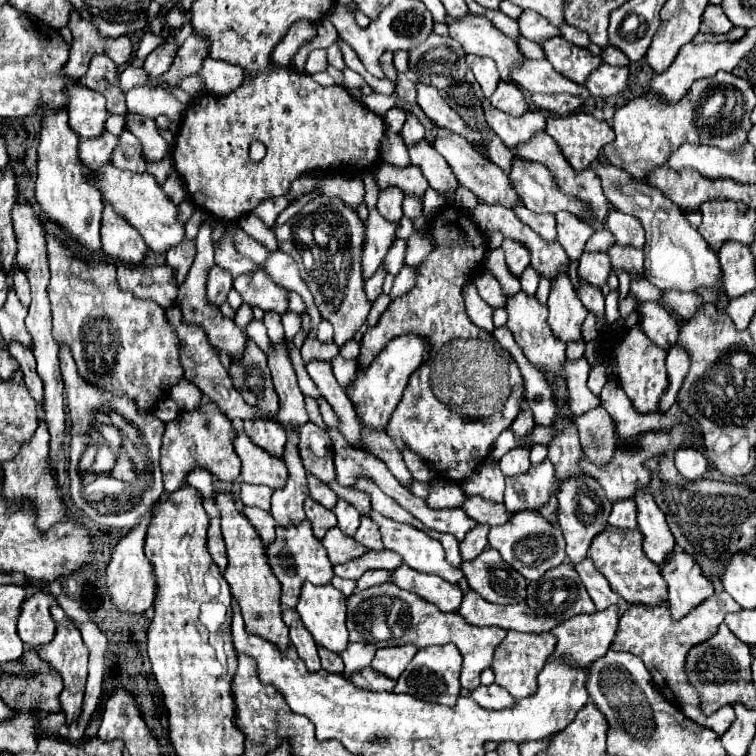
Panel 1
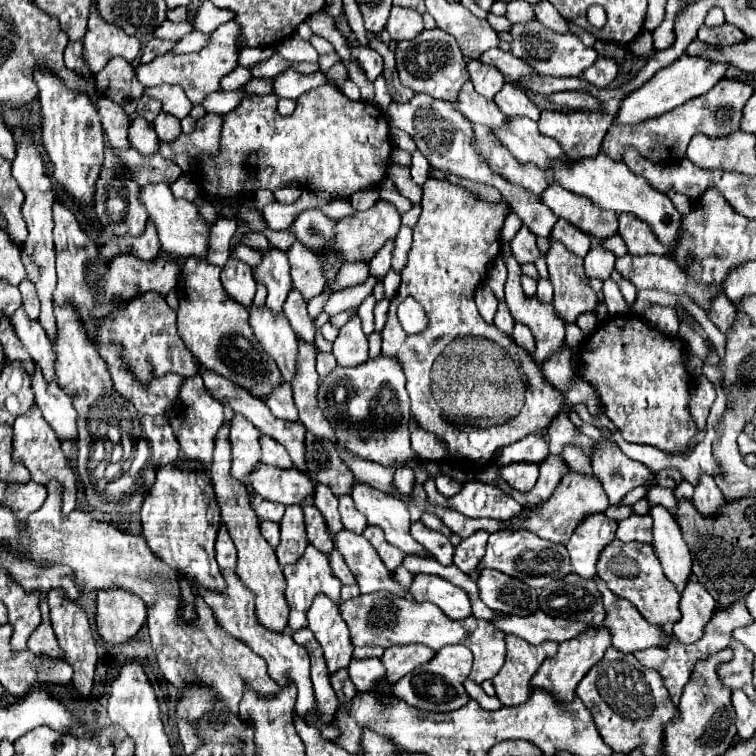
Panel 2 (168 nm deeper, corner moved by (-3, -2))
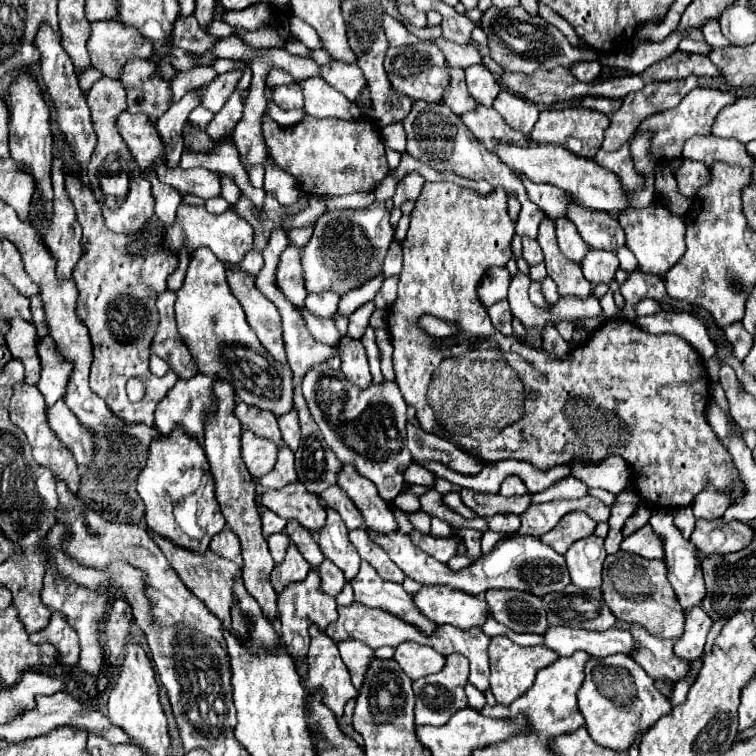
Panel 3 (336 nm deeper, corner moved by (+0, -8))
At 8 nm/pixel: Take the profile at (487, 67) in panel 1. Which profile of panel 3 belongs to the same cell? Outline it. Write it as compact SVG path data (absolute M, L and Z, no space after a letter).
M467 67L465 75L467 75L469 93L473 95L473 99L477 103L483 103L485 107L491 107L495 97L501 91L501 87L495 81L495 77L491 75L491 71L487 67Z

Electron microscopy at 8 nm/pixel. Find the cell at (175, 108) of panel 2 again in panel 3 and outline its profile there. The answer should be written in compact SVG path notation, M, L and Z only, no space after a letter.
M199 105L199 107L189 115L189 121L191 121L193 125L199 125L201 129L205 129L211 119L213 119L213 113L207 111L203 105Z

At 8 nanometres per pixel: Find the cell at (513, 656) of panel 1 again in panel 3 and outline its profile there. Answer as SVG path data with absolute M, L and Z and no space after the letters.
M495 637L489 643L489 661L491 661L491 693L495 695L497 703L509 705L517 697L521 697L535 681L535 675L539 669L549 667L553 661L557 661L559 655L551 651L549 647L519 647L511 643L507 637Z

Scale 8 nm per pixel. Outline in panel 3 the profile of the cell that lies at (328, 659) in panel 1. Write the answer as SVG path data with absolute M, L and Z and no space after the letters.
M349 701L349 703L347 703L347 707L345 707L345 713L343 713L341 721L339 721L339 729L341 729L347 737L351 737L353 741L357 741L357 745L359 745L359 747L363 747L363 739L361 739L361 735L359 735L359 733L353 729L353 725L351 725L353 707L355 707L355 701Z

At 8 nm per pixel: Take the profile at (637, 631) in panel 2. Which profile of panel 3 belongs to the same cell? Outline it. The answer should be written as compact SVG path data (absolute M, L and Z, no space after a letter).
M617 621L617 627L631 631L633 639L639 643L639 647L633 651L633 659L647 671L651 679L667 679L671 683L677 683L681 679L687 679L691 673L691 663L679 659L673 653L675 639L657 639L651 637L643 627L639 625L627 625L623 621Z

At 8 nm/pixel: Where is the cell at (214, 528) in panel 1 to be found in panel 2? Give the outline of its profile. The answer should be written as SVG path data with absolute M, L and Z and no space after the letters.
M224 525L218 529L218 537L216 537L216 561L218 561L220 569L236 567L236 549L234 549L234 543Z

